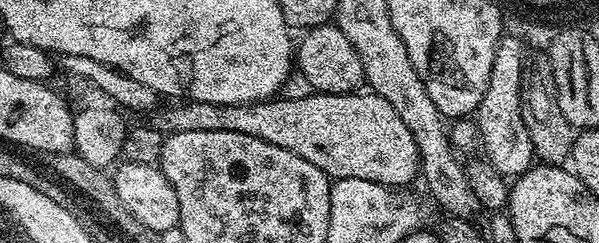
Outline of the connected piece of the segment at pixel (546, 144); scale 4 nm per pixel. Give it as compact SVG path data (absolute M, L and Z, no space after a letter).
M546 51L535 52L526 57L521 74L521 118L525 118L525 130L529 130L529 138L533 142L536 161L562 165L571 155L571 146L577 135L576 129L561 114L561 106L557 102L557 90L553 82L553 66L550 55Z

